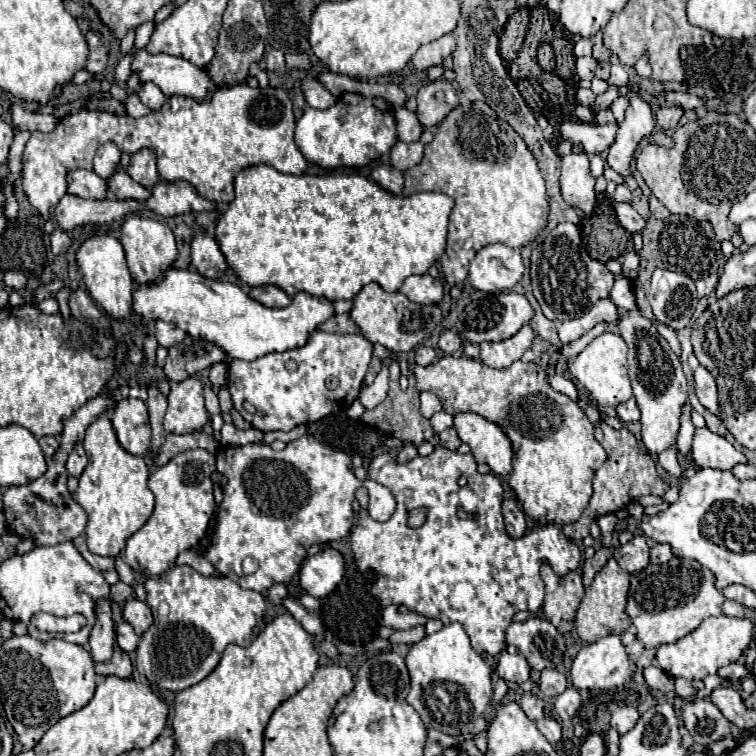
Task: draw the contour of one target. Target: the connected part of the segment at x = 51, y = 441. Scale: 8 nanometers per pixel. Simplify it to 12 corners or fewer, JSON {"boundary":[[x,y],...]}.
{"boundary":[[42,437],[38,443],[46,459],[60,445],[56,437]]}

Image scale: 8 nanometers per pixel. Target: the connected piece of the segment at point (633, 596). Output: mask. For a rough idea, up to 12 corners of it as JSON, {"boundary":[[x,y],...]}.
{"boundary":[[698,561],[630,575],[626,615],[646,649],[678,641],[724,595]]}

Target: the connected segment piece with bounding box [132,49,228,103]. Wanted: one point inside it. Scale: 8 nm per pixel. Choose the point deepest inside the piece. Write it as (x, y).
(175, 76)

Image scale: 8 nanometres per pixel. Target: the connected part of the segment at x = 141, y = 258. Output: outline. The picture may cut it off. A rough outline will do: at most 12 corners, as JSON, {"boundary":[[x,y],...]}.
{"boundary":[[128,217],[120,243],[136,281],[152,281],[178,255],[156,219]]}

